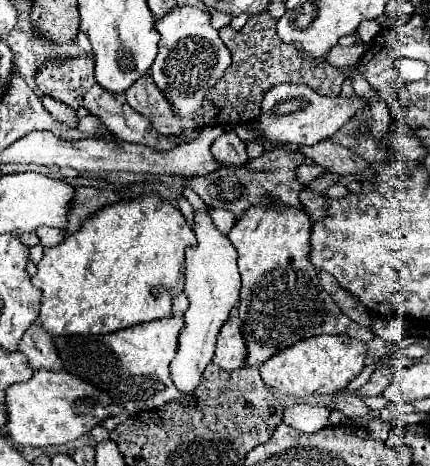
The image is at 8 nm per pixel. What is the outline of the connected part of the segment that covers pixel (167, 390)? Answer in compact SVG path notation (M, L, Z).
M168 316L164 320L152 320L106 336L70 336L54 338L64 368L104 390L112 400L120 402L130 414L146 410L162 410L168 402L180 398L188 406L196 404L192 396L180 396L174 386L169 365L178 352L178 336L184 328L180 316Z

